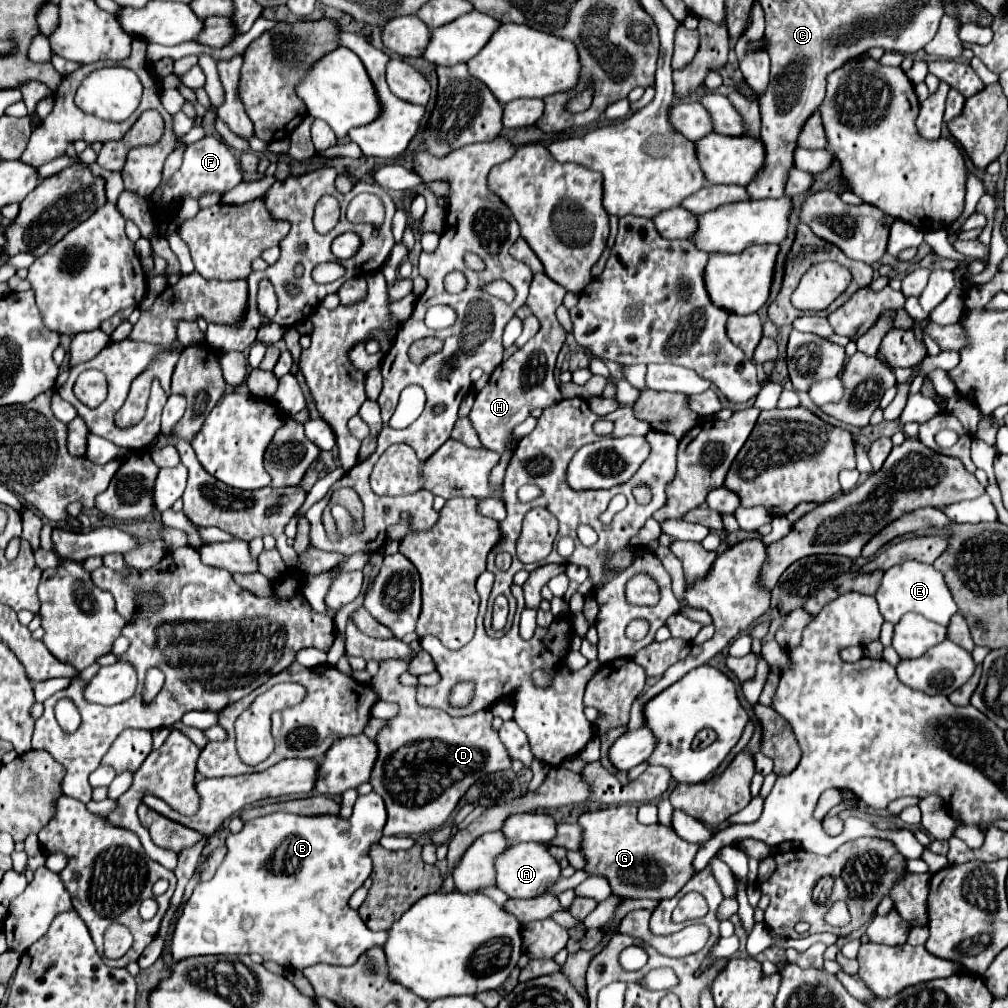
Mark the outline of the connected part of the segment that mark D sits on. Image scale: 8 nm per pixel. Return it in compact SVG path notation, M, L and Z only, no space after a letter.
M382 661L380 671L376 677L372 677L372 687L382 695L382 701L396 701L400 705L400 713L388 721L388 725L380 731L376 743L378 743L378 765L374 765L370 785L372 789L384 799L388 821L384 825L384 835L422 835L430 833L438 827L442 827L452 811L456 809L458 801L464 797L464 793L484 775L504 771L512 767L512 759L502 745L498 731L492 727L492 711L476 711L466 717L450 717L442 709L434 707L422 707L416 701L416 687L404 687L400 685L398 677L406 671L404 661Z

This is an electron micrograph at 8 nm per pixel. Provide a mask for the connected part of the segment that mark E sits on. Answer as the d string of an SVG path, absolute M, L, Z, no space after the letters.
M906 561L906 563L890 567L890 571L884 573L882 585L874 597L880 605L882 617L886 621L890 621L892 625L896 625L902 619L902 615L906 615L906 613L918 613L934 623L942 623L944 627L948 627L952 615L958 613L958 605L944 581L944 575L926 563Z

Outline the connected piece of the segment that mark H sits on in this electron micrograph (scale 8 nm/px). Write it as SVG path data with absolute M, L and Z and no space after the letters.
M544 273L534 275L526 305L540 319L542 327L522 349L518 349L514 355L510 355L506 361L502 361L494 369L486 387L476 393L474 407L470 411L470 421L480 437L480 443L486 449L492 449L500 455L508 449L514 449L516 447L516 441L512 441L514 427L520 425L532 413L532 409L552 405L562 399L560 389L554 381L554 363L556 363L558 351L564 343L566 331L558 323L554 311L558 305L562 305L564 295L566 295L566 289L562 285L554 283L548 275L544 275Z

